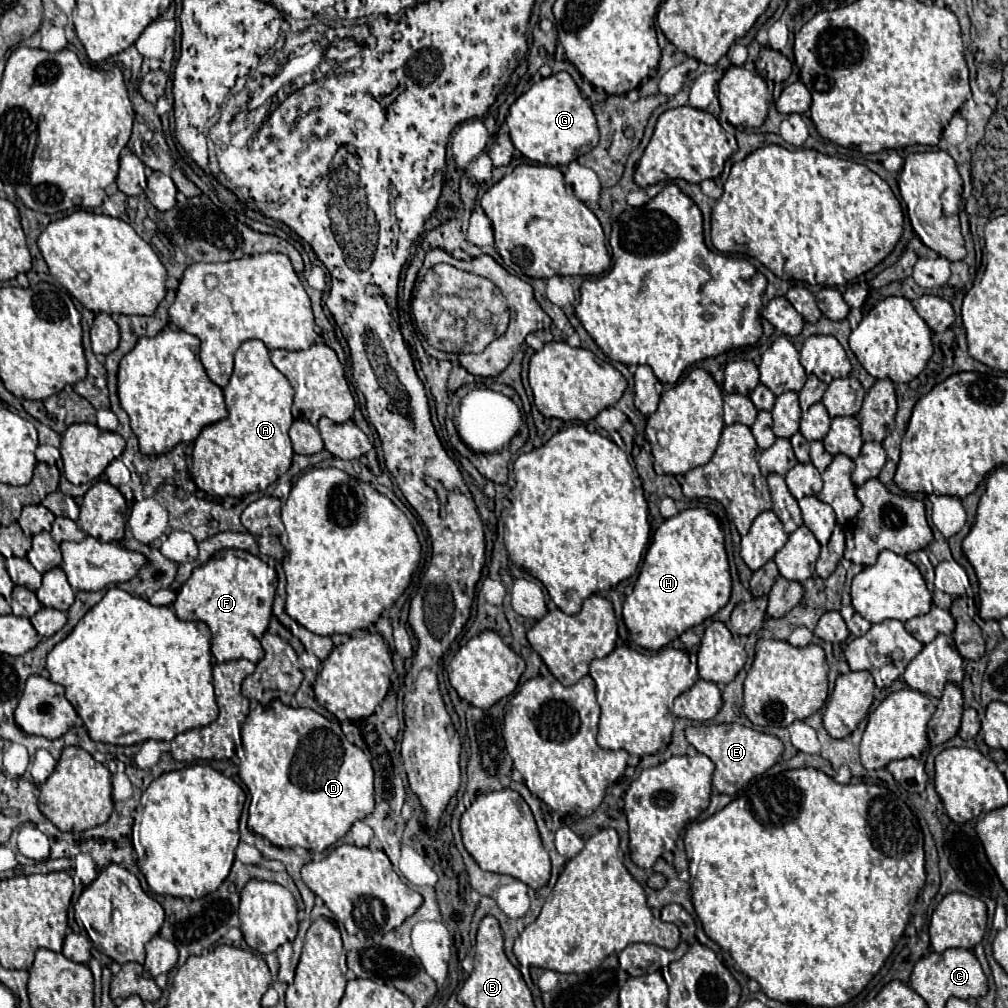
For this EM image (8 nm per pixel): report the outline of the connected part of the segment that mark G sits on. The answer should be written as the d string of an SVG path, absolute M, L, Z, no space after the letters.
M567 71L541 79L521 95L509 109L507 127L515 149L543 165L567 165L591 151L599 141L595 115Z

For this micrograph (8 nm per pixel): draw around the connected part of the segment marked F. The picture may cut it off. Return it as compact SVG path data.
M227 549L193 571L189 581L179 589L173 609L179 619L207 623L213 633L211 653L219 663L231 659L249 659L257 663L263 659L259 639L271 619L275 577L275 571L259 557L245 551Z

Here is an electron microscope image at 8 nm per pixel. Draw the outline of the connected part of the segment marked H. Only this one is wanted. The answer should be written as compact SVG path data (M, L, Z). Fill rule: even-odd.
M685 509L665 519L653 533L635 589L623 603L623 619L639 647L659 651L683 631L723 609L729 595L731 575L723 529L707 509Z

